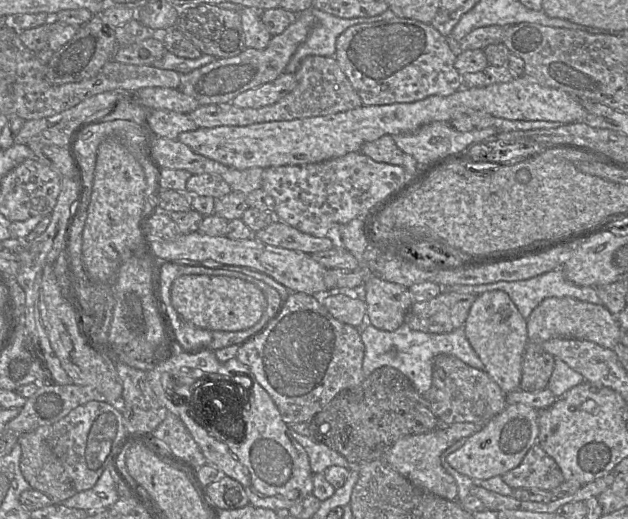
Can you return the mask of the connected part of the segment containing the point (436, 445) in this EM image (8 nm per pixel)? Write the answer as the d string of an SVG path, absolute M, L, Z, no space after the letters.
M458 422L446 428L400 438L382 457L393 469L415 486L447 500L457 500L458 486L455 479L443 468L443 452L460 439L467 439L477 433L484 424Z

